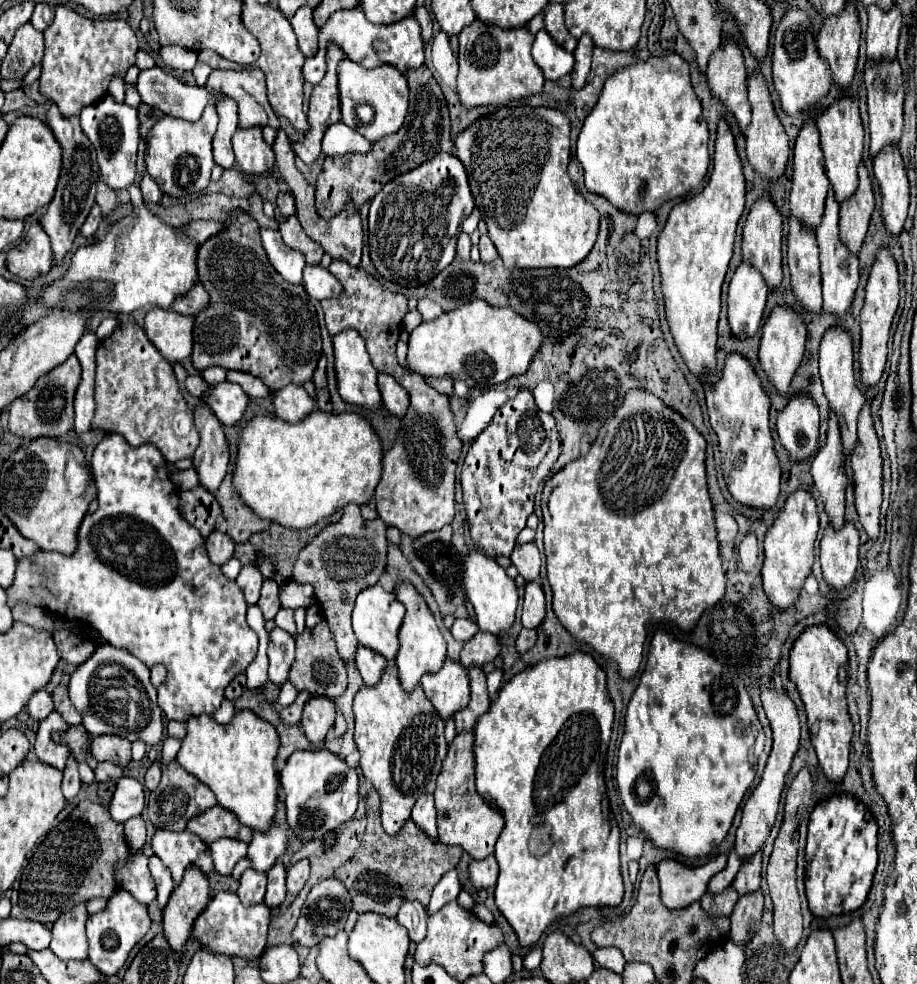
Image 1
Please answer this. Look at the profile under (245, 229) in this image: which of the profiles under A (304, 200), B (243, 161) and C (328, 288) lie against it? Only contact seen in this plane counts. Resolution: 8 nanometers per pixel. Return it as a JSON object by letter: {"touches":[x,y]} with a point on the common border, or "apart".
{"A":"apart","B":"apart","C":{"touches":[307,293]}}

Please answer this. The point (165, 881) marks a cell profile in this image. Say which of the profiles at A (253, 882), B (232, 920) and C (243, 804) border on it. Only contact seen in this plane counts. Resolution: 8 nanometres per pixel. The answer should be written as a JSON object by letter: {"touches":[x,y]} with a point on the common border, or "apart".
{"A":"apart","B":"apart","C":"apart"}

